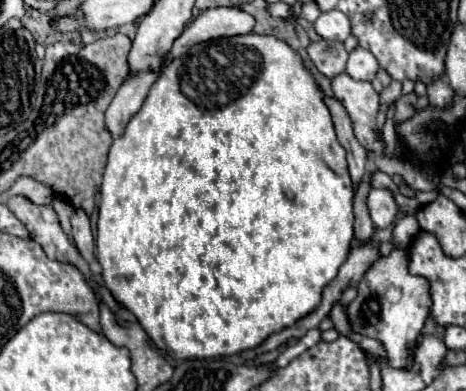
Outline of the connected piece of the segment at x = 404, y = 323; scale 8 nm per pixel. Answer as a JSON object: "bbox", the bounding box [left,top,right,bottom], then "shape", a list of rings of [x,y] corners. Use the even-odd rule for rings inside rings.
{"bbox":[347,249,431,367],"shape":[[[393,249],[389,255],[379,257],[363,275],[357,285],[357,297],[349,303],[347,315],[355,333],[379,339],[385,345],[391,367],[405,367],[409,357],[409,343],[415,343],[429,317],[431,297],[425,277],[409,273],[407,249]],[[397,287],[401,291],[397,301],[389,301],[387,289]]]}

